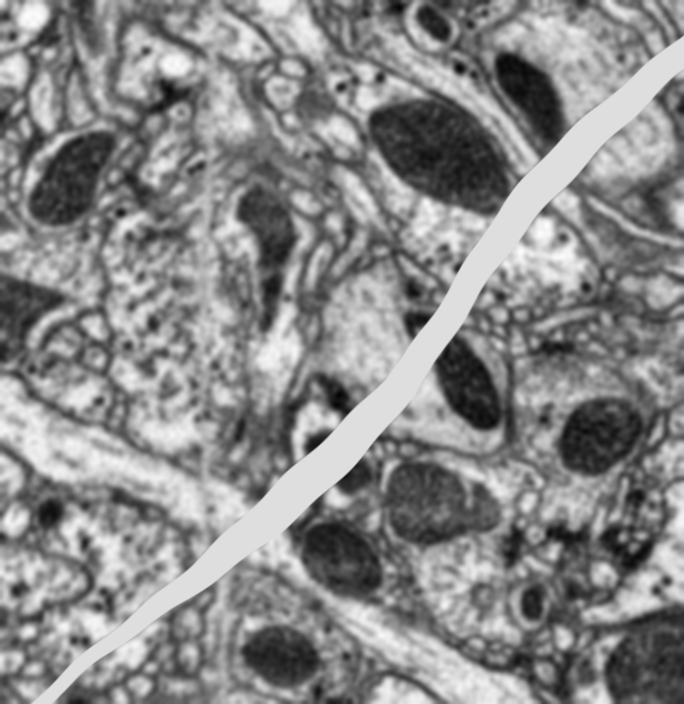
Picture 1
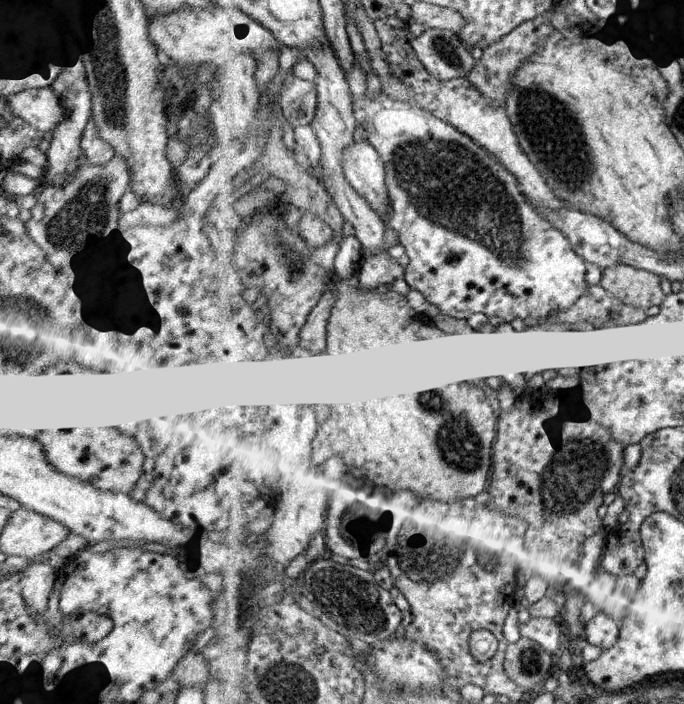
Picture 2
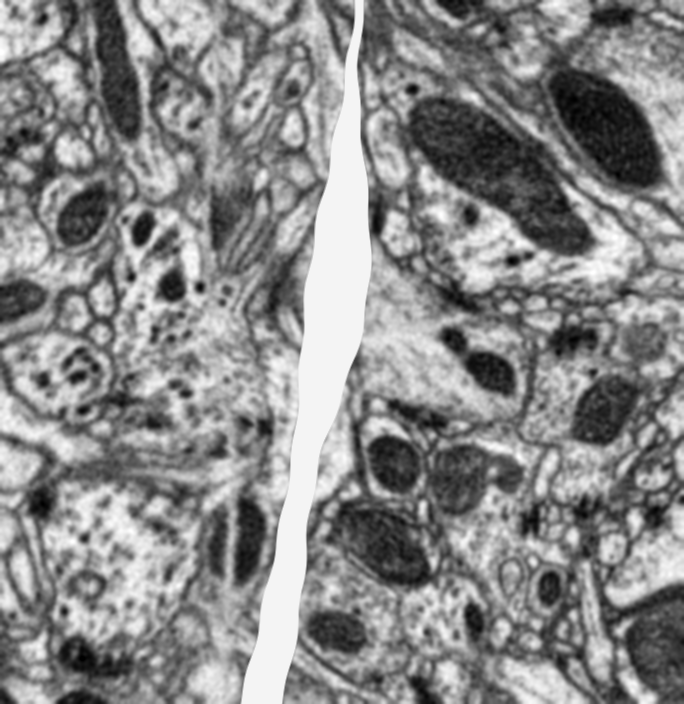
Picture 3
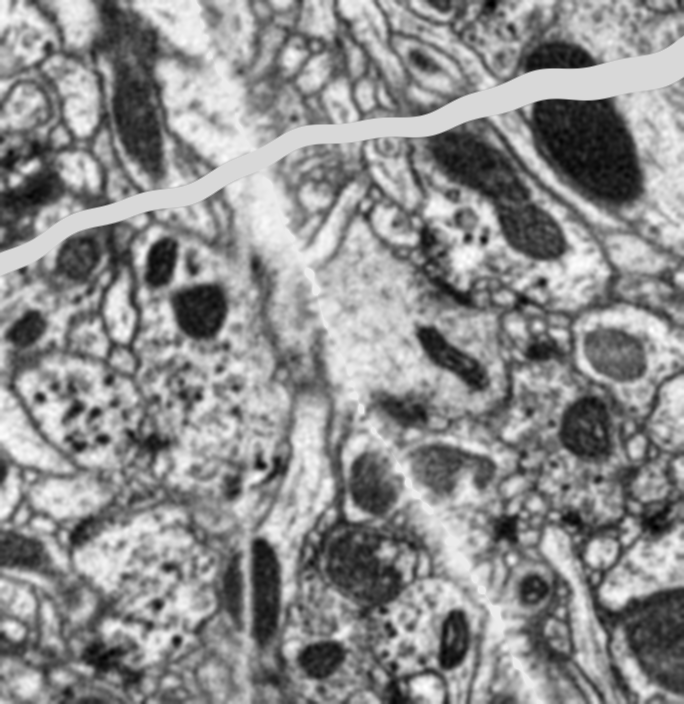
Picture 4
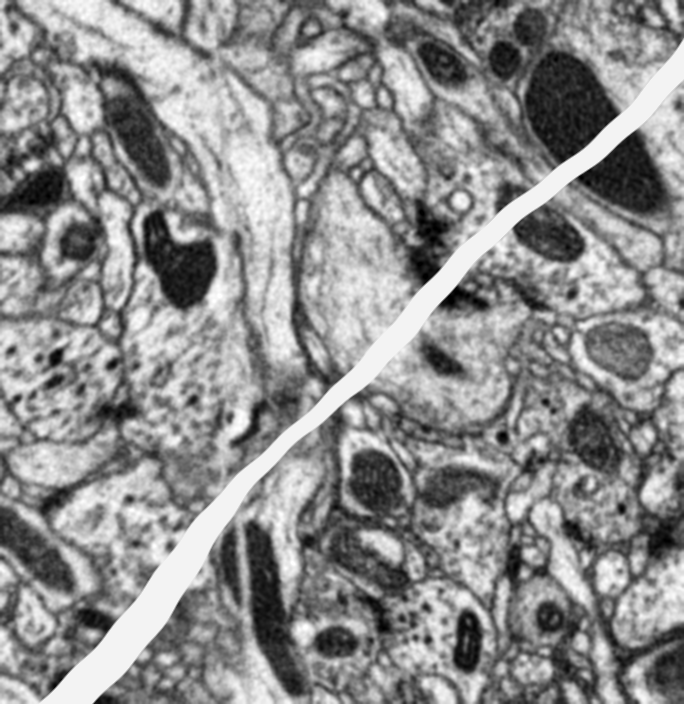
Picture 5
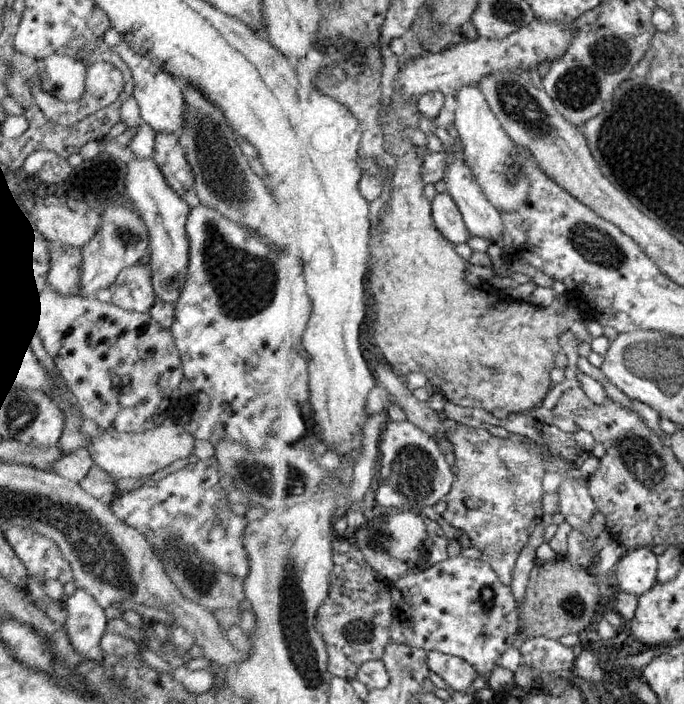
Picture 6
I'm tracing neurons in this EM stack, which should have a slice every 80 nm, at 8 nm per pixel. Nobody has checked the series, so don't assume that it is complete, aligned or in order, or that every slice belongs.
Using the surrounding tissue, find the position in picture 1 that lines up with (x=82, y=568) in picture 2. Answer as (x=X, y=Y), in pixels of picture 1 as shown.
(x=57, y=515)

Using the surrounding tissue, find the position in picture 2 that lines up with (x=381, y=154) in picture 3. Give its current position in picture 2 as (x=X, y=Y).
(x=369, y=190)

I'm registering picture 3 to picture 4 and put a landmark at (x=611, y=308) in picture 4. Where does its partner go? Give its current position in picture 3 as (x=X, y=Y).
(x=644, y=300)

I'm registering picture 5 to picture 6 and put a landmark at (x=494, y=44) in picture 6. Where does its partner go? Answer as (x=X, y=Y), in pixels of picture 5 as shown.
(x=425, y=13)

